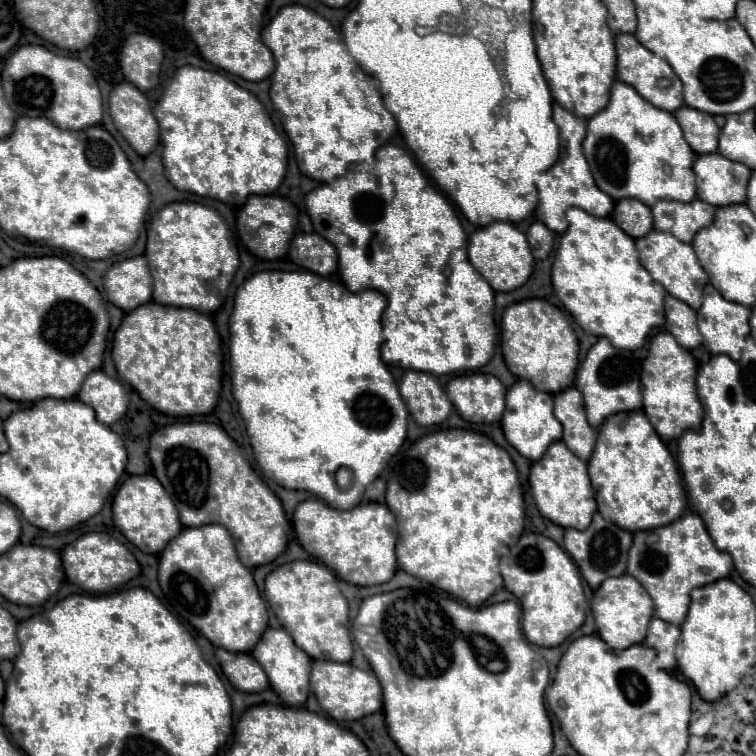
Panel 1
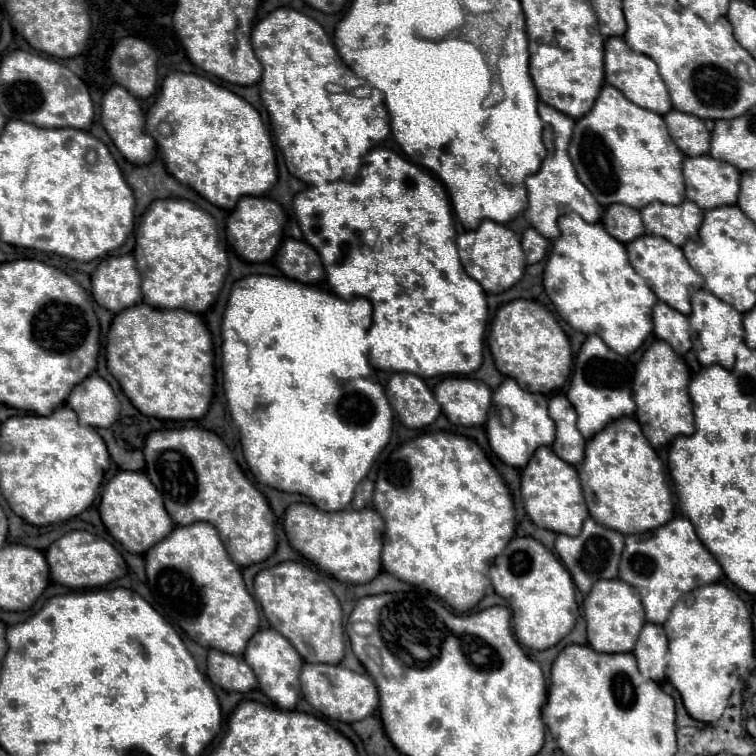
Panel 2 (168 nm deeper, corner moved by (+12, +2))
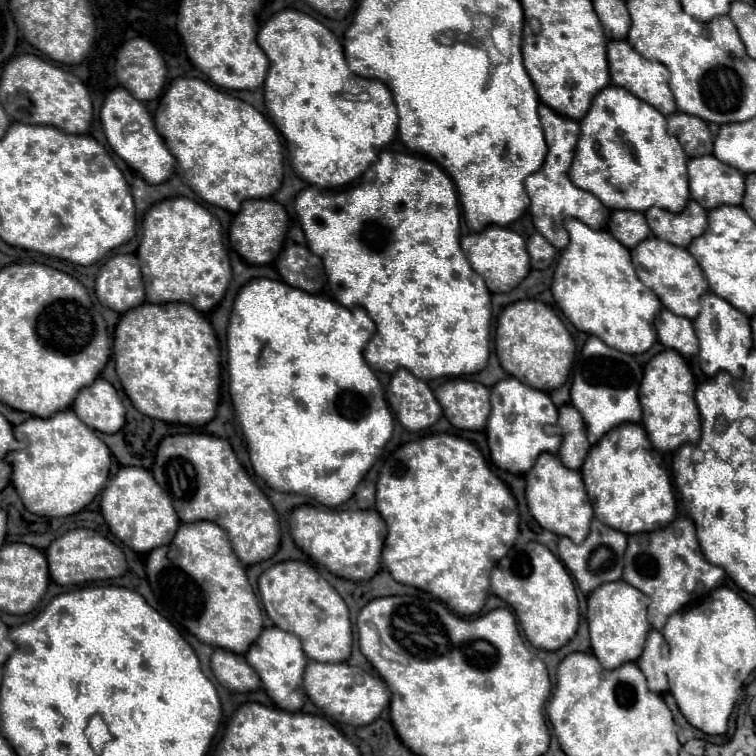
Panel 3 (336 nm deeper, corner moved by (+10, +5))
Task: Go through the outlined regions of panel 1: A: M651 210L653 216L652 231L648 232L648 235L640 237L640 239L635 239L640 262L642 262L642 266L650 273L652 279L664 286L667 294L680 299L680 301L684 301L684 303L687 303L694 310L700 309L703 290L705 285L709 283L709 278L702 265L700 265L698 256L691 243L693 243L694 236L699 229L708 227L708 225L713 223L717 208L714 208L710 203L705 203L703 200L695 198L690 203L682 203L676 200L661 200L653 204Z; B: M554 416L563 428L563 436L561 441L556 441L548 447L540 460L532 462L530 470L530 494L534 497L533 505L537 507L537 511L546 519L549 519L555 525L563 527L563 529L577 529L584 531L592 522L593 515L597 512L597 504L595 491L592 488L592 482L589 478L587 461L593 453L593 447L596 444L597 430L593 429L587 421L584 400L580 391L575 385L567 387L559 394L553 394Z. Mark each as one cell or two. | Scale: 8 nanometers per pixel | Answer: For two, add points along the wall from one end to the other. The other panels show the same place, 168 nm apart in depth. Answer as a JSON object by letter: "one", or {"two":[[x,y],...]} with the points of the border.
{"A":{"two":[[653,228],[671,233],[680,240],[690,244]]},"B":{"two":[[561,441],[574,453],[586,462]]}}

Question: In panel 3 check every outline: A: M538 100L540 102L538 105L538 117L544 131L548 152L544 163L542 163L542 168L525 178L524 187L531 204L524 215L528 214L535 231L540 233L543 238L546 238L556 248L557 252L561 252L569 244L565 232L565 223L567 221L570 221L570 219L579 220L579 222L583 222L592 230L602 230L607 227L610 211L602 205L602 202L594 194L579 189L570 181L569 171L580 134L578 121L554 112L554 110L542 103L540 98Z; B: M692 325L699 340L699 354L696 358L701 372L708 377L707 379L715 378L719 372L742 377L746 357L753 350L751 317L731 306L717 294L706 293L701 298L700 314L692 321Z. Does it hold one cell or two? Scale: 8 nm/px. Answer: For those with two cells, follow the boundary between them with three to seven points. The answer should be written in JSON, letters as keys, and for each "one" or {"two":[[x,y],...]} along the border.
{"A":"one","B":"one"}

